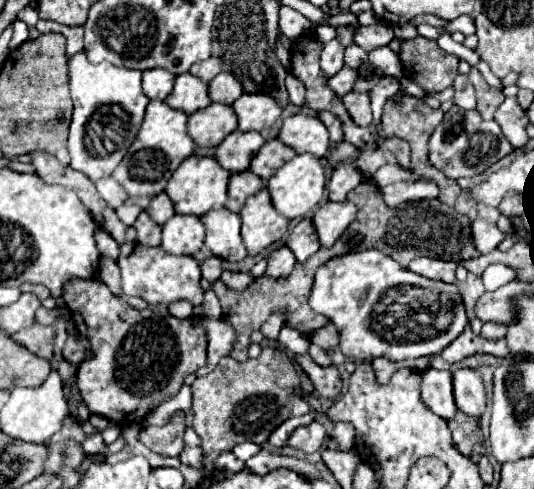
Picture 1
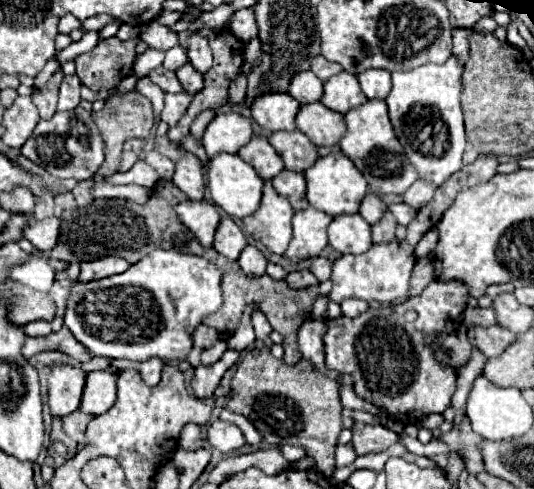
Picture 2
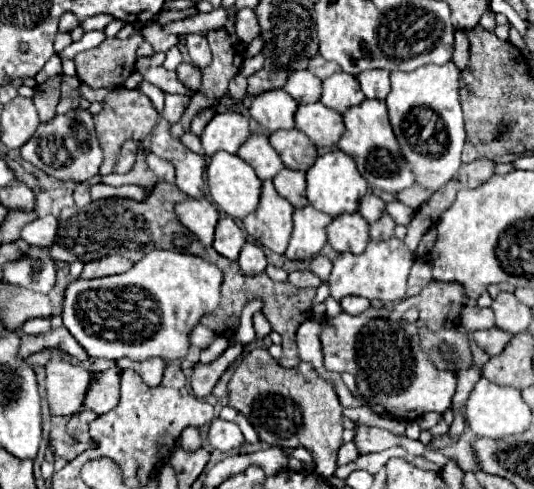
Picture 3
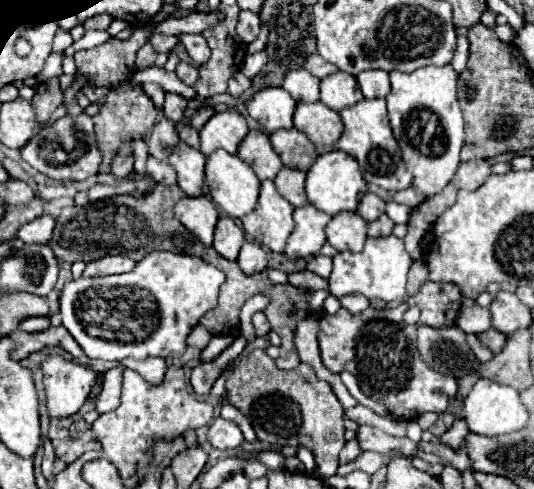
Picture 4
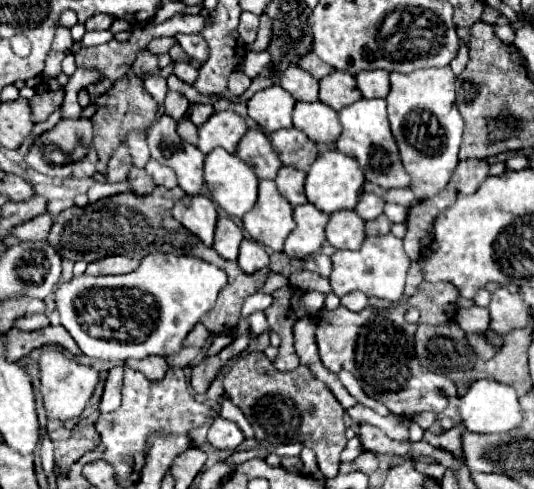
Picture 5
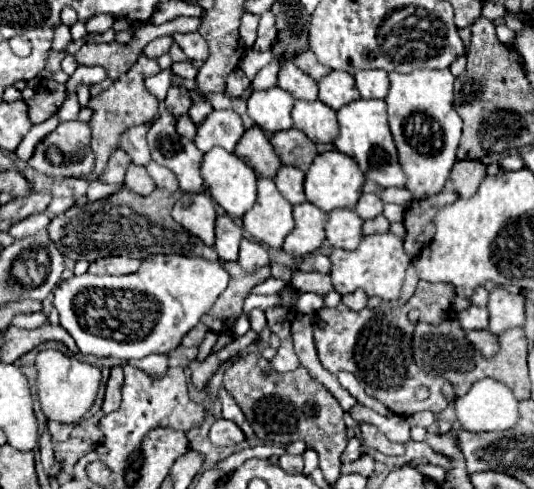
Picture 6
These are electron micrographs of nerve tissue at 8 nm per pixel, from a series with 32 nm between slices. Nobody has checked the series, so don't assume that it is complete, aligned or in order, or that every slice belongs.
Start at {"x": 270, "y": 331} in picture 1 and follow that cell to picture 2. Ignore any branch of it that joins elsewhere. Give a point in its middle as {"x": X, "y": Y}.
{"x": 263, "y": 329}

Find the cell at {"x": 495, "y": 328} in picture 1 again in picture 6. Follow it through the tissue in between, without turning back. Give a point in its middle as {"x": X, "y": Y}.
{"x": 32, "y": 321}

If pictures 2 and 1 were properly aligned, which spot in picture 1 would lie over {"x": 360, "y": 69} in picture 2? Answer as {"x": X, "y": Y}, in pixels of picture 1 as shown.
{"x": 173, "y": 69}

